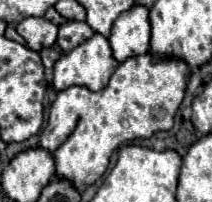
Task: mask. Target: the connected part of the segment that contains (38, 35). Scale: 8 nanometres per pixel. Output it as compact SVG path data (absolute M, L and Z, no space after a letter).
M26 17L16 27L18 35L24 37L26 47L32 51L42 51L46 47L52 47L58 37L58 27L44 19L44 17Z

